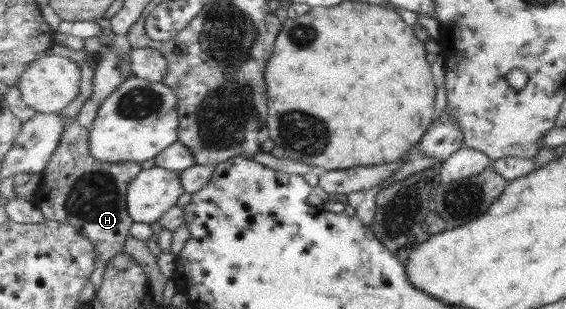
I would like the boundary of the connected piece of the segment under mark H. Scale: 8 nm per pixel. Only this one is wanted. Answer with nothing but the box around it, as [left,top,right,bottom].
[34,61,148,290]

